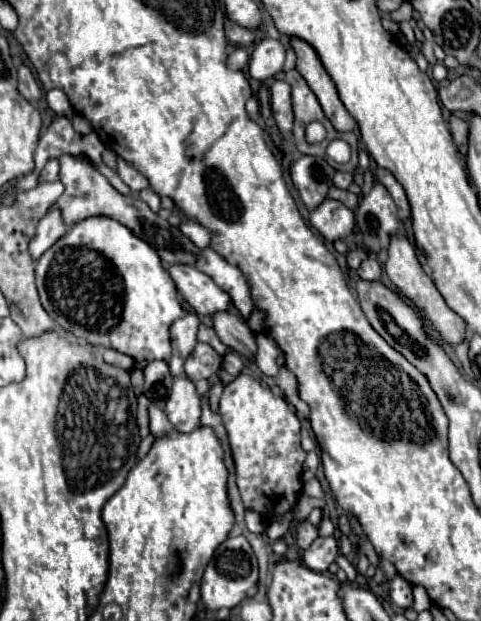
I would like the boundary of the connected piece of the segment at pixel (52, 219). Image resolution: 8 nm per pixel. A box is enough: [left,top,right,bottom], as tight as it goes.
[30,210,66,262]

